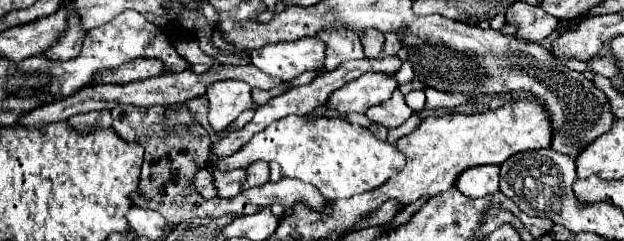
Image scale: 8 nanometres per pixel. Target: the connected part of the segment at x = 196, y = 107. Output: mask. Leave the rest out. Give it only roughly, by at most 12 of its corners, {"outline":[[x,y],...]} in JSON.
{"outline":[[206,96],[186,102],[192,116],[209,133],[211,142],[220,138],[208,124]]}

